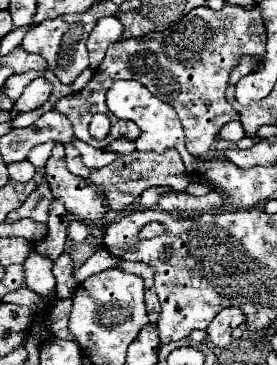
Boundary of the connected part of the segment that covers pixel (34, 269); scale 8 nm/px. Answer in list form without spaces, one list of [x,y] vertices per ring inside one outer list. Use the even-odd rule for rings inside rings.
[[[31,249],[27,261],[25,261],[25,285],[39,293],[39,295],[51,295],[55,289],[55,277],[51,273],[53,263]]]

